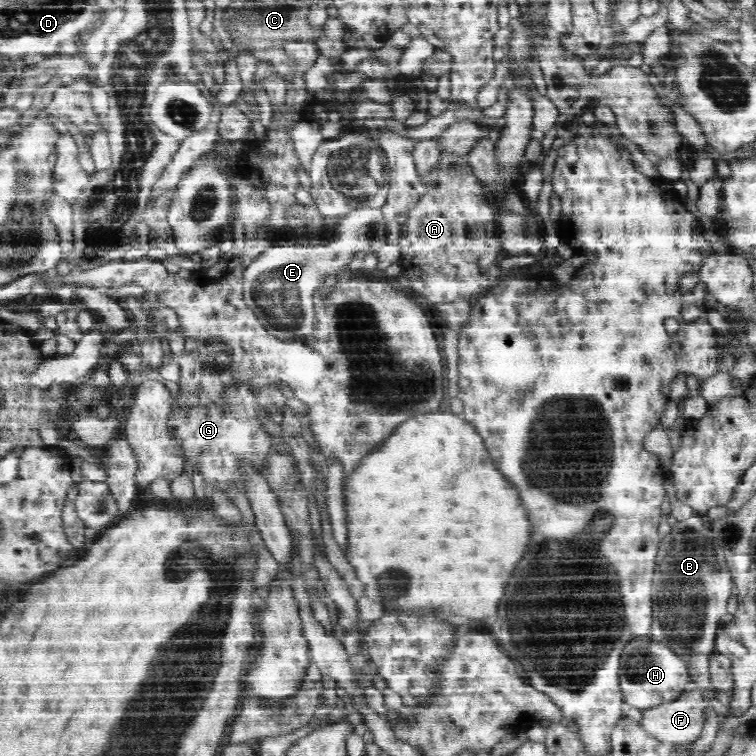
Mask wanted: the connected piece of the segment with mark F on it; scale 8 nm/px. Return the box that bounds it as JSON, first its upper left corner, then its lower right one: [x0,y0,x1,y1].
[639,690,706,744]

